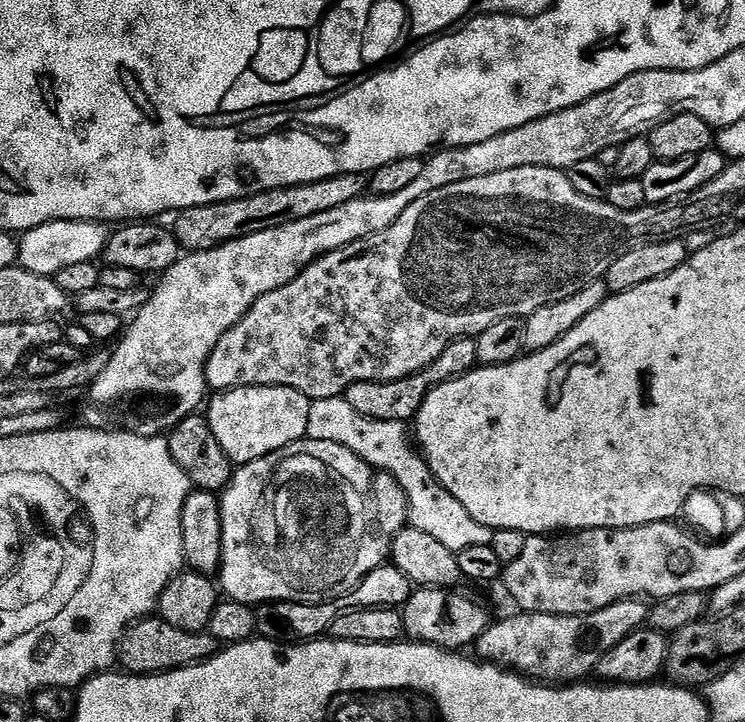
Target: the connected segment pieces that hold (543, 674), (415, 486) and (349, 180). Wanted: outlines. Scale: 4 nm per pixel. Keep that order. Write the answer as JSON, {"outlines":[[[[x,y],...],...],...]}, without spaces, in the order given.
{"outlines":[[[[627,598],[624,600],[615,600],[613,604],[607,604],[604,608],[599,608],[593,612],[586,612],[584,614],[578,614],[577,616],[563,616],[562,614],[542,614],[541,612],[525,612],[523,610],[517,611],[515,614],[517,616],[508,616],[505,620],[500,620],[497,622],[489,623],[488,629],[483,632],[479,638],[477,638],[474,645],[474,652],[481,661],[491,662],[494,664],[501,665],[509,670],[515,670],[529,678],[535,678],[540,682],[574,682],[579,678],[585,677],[582,676],[586,672],[590,671],[592,668],[597,667],[598,661],[602,653],[609,648],[612,644],[616,644],[620,641],[623,636],[628,636],[629,633],[636,631],[637,628],[641,627],[649,619],[649,605],[645,603],[643,599],[640,598]]],[[[338,395],[309,403],[307,432],[309,439],[345,446],[368,465],[391,474],[407,498],[409,525],[437,539],[442,546],[460,554],[474,546],[490,544],[493,529],[474,519],[469,511],[442,487],[430,470],[427,459],[421,456],[413,444],[405,421],[368,419],[346,402],[343,395]]],[[[346,172],[309,184],[295,184],[289,188],[265,188],[237,200],[184,208],[175,213],[173,220],[176,221],[171,221],[170,227],[181,249],[201,252],[242,238],[246,234],[258,234],[262,230],[270,230],[279,224],[289,224],[298,218],[310,218],[322,210],[332,210],[334,206],[361,199],[365,192],[365,177],[358,172]]]]}

